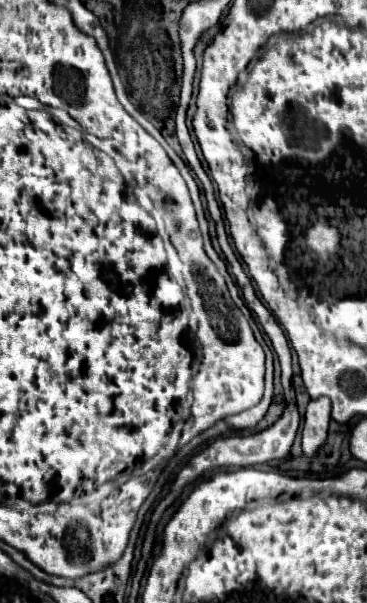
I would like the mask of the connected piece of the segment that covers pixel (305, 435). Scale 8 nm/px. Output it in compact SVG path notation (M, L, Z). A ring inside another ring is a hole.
M318 398L312 400L306 408L304 428L302 428L302 450L304 456L314 458L318 456L320 448L328 440L328 426L330 426L330 400Z

